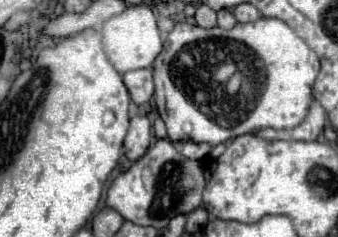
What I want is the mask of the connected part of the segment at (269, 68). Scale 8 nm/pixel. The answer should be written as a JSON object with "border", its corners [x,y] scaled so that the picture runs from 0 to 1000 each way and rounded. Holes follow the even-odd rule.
{"border":[[[763,76],[757,93],[698,101],[680,127],[657,127],[645,110],[609,127],[580,101],[527,93],[497,143],[479,219],[456,262],[456,346],[467,371],[479,371],[491,422],[485,515],[497,540],[497,582],[509,599],[568,591],[568,599],[609,599],[621,616],[639,616],[710,565],[757,557],[775,540],[811,540],[811,549],[870,540],[893,515],[917,430],[929,422],[923,354],[935,338],[941,295],[947,295],[947,262],[929,211],[905,194],[905,177],[882,160],[870,127],[858,127],[858,110],[846,110],[846,93],[822,76]],[[663,262],[692,262],[698,304],[716,329],[710,388],[692,414],[680,414],[663,363],[633,329],[639,287]]]}

